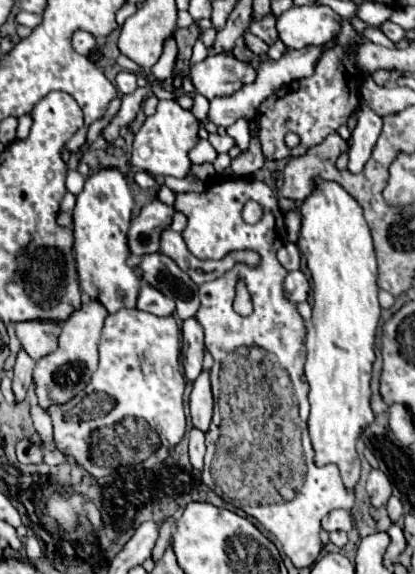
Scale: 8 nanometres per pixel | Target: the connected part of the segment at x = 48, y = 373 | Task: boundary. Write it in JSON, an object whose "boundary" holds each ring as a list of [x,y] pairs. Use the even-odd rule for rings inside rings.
{"boundary":[[[89,299],[89,301],[83,301],[81,307],[73,311],[67,321],[61,323],[59,347],[51,351],[51,355],[45,355],[41,361],[37,361],[37,367],[33,371],[33,379],[37,383],[39,405],[43,409],[47,409],[51,403],[69,401],[89,383],[97,367],[97,357],[99,357],[97,349],[99,349],[103,321],[107,315],[109,315],[107,309],[97,299]]]}

